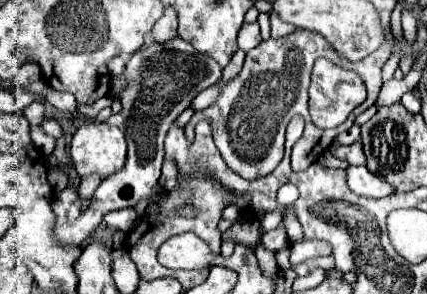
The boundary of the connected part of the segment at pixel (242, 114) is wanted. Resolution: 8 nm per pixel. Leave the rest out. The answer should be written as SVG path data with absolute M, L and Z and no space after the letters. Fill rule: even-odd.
M299 28L289 36L283 36L277 40L269 38L247 52L245 66L239 72L239 76L235 76L231 82L227 82L223 86L221 96L215 102L215 106L209 106L207 110L193 114L191 122L185 126L185 134L187 134L187 138L191 138L197 122L201 122L203 118L211 120L215 146L219 148L221 156L225 158L227 166L247 180L257 180L257 178L263 178L265 174L271 174L277 168L277 164L281 162L283 142L285 142L285 126L295 114L299 114L305 118L305 132L299 138L297 146L293 146L291 166L295 170L305 170L311 162L315 162L319 158L319 154L325 148L329 148L331 140L339 132L345 132L351 128L353 118L357 114L361 114L363 110L367 110L369 106L375 104L377 94L381 90L381 68L387 62L387 58L391 56L391 48L393 48L393 38L387 38L387 42L383 42L383 46L379 46L379 50L375 50L375 54L369 54L367 58L363 58L359 62L347 62L345 58L339 58L339 54L335 54L335 48L319 32ZM285 54L287 54L287 66L285 66ZM317 58L329 58L337 66L357 70L357 74L365 80L365 86L367 86L367 100L359 108L355 108L341 126L331 128L331 130L317 128L311 122L309 112L307 112L309 70L313 68ZM321 138L325 138L325 148L321 146Z

